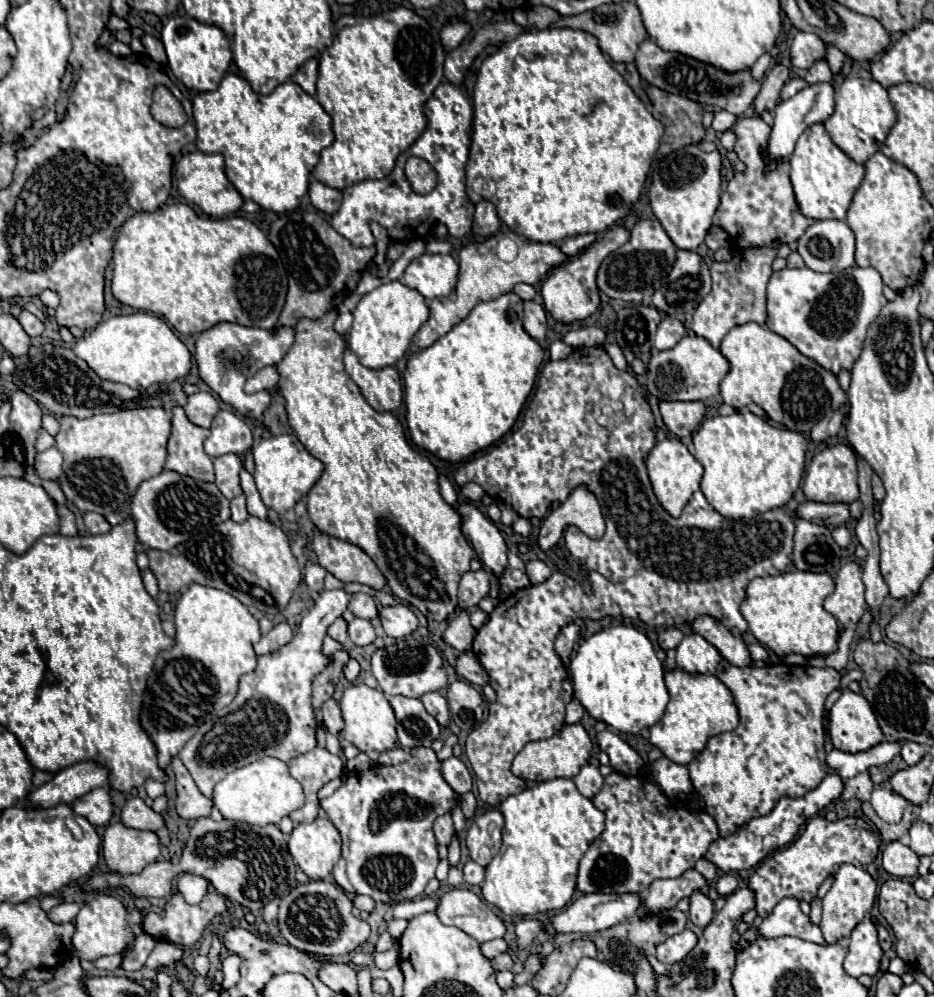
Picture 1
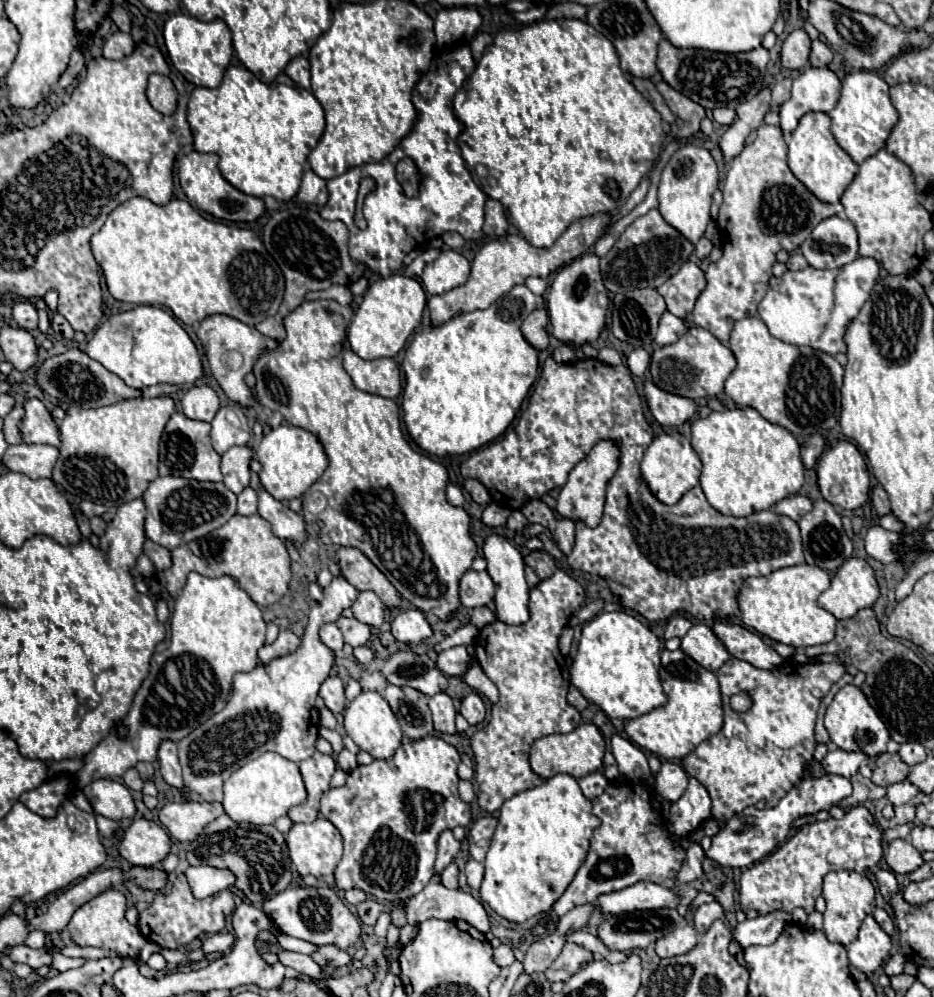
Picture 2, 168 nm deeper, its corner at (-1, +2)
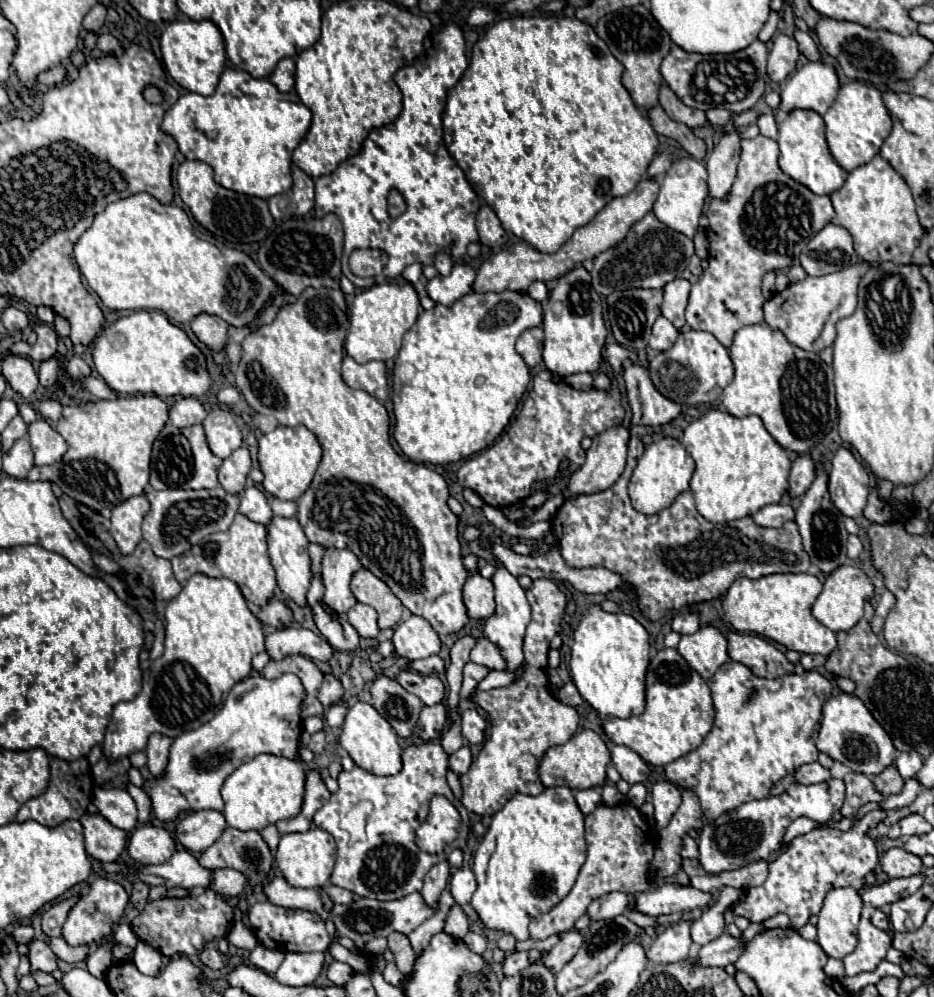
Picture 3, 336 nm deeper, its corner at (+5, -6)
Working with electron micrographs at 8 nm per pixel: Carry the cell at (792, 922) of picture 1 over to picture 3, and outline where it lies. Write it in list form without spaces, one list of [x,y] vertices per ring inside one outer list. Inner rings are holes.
[[[725,932],[715,942],[701,946],[697,956],[695,956],[695,962],[699,966],[721,966],[721,968],[725,968],[727,964],[733,964],[739,958],[743,948],[745,948],[745,944],[741,942],[741,938],[733,938]]]

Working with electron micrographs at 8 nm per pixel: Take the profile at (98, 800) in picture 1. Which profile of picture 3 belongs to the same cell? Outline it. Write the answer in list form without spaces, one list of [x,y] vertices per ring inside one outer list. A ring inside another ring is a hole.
[[[97,788],[93,804],[117,828],[131,832],[137,824],[137,808],[133,798],[123,788]]]

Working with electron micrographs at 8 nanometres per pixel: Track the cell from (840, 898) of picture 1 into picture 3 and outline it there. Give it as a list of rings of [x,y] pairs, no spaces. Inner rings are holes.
[[[855,888],[831,890],[817,922],[817,944],[831,958],[843,960],[857,946],[857,924],[863,902]]]

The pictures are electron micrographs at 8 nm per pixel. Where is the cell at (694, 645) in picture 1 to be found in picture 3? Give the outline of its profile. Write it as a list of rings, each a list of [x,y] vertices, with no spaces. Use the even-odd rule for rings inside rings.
[[[703,626],[695,634],[681,636],[677,650],[705,680],[709,680],[715,670],[729,660],[727,638],[715,626]]]

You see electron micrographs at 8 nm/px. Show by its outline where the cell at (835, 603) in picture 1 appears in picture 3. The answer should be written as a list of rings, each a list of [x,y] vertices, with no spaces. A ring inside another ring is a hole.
[[[839,566],[827,576],[823,592],[813,604],[813,616],[833,632],[851,630],[851,626],[855,626],[855,622],[859,622],[859,618],[863,616],[863,604],[865,600],[871,600],[871,596],[873,596],[873,584],[861,568]]]

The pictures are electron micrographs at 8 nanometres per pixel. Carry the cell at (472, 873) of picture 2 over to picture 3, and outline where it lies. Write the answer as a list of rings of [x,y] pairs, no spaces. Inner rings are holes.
[[[459,868],[453,872],[451,882],[449,882],[449,890],[451,890],[455,904],[465,906],[471,900],[475,888],[477,888],[477,882],[475,882],[475,876],[469,868]]]

